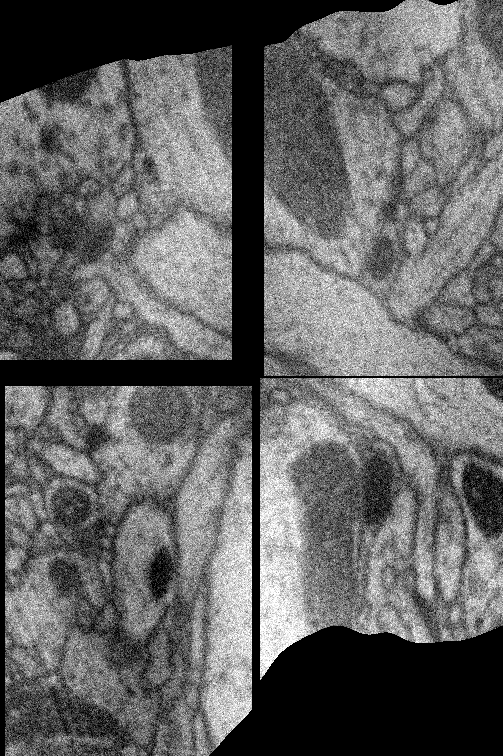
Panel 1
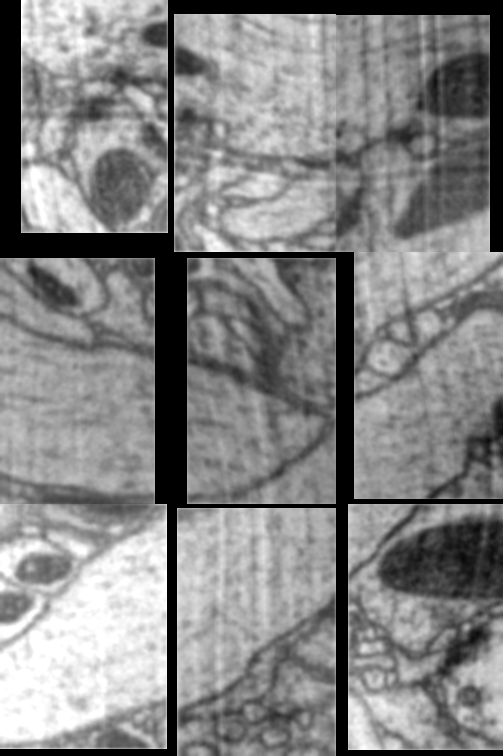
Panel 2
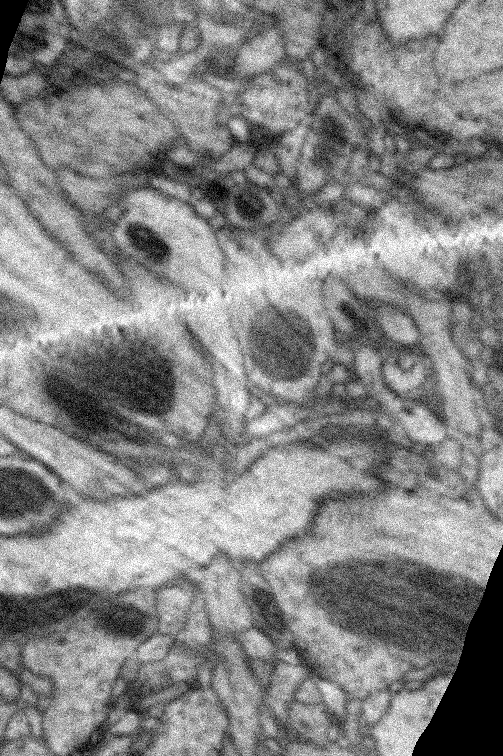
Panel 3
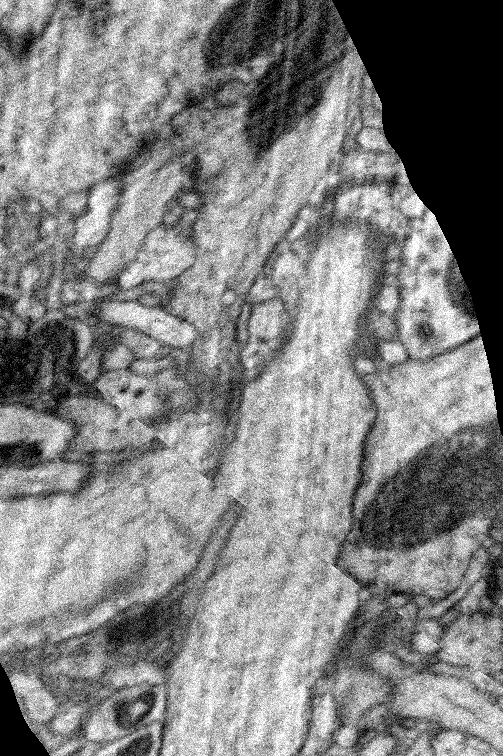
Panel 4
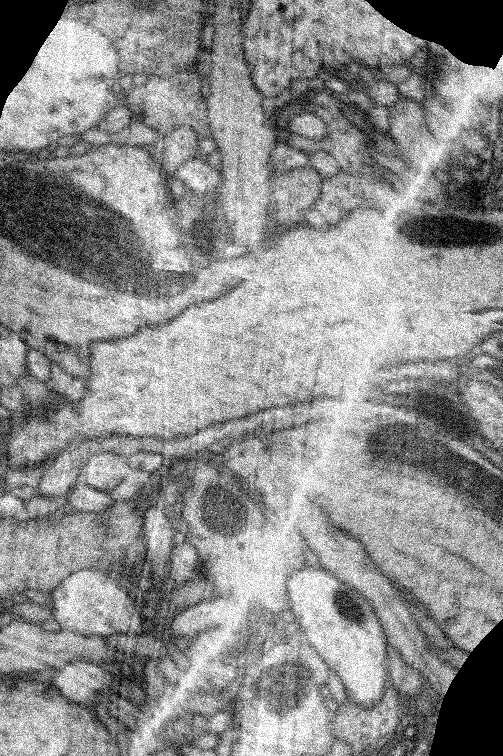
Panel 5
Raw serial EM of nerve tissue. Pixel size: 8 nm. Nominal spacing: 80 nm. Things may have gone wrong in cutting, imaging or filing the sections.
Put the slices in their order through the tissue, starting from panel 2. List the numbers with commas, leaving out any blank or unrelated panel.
2, 4, 5, 1, 3

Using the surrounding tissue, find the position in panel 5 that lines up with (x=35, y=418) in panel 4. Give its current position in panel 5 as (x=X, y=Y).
(x=316, y=628)

